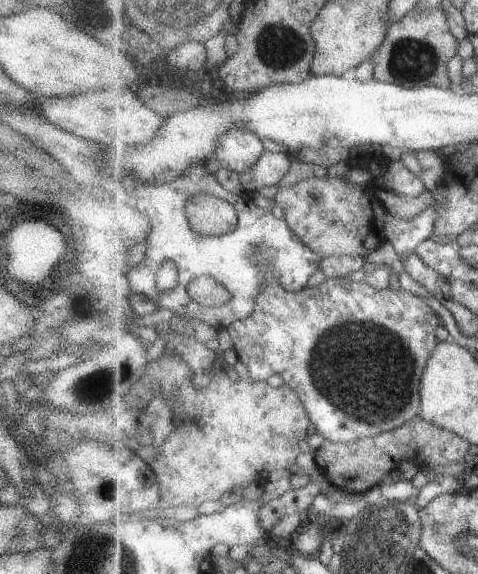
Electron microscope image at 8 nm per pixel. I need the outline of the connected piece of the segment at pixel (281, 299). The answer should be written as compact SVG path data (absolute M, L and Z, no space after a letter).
M346 277L327 278L321 285L306 290L290 292L278 280L268 278L264 292L258 296L257 309L247 319L242 319L230 325L228 330L234 340L234 347L240 352L240 361L249 369L248 378L252 381L283 381L297 390L302 396L306 410L312 419L314 431L322 434L326 439L338 443L358 441L366 437L396 430L408 422L413 421L421 413L422 396L421 384L425 377L425 370L430 358L436 352L441 341L438 340L438 326L442 324L441 316L424 300L421 295L398 288L378 290L366 281L354 281Z

